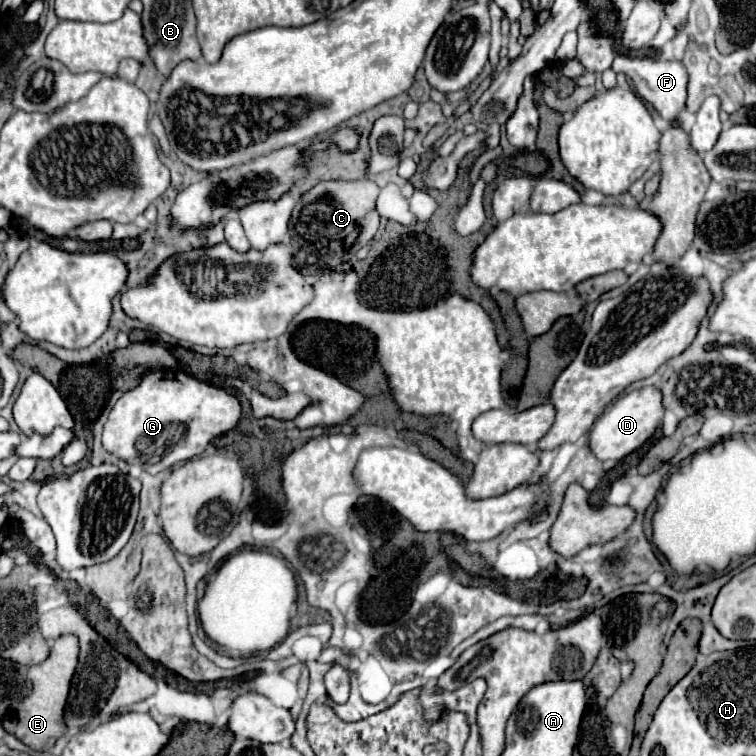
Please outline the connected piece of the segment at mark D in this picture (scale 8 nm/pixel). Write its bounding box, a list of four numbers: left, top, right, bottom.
[587,386,663,460]

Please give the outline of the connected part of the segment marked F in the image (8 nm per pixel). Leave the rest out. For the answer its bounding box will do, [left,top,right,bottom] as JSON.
[613,56,687,126]

